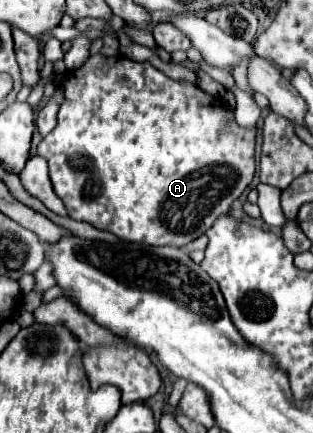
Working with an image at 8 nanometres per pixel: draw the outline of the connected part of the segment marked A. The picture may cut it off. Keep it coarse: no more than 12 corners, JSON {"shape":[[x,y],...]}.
{"shape":[[91,55],[37,153],[71,219],[183,247],[255,177],[255,127]]}

